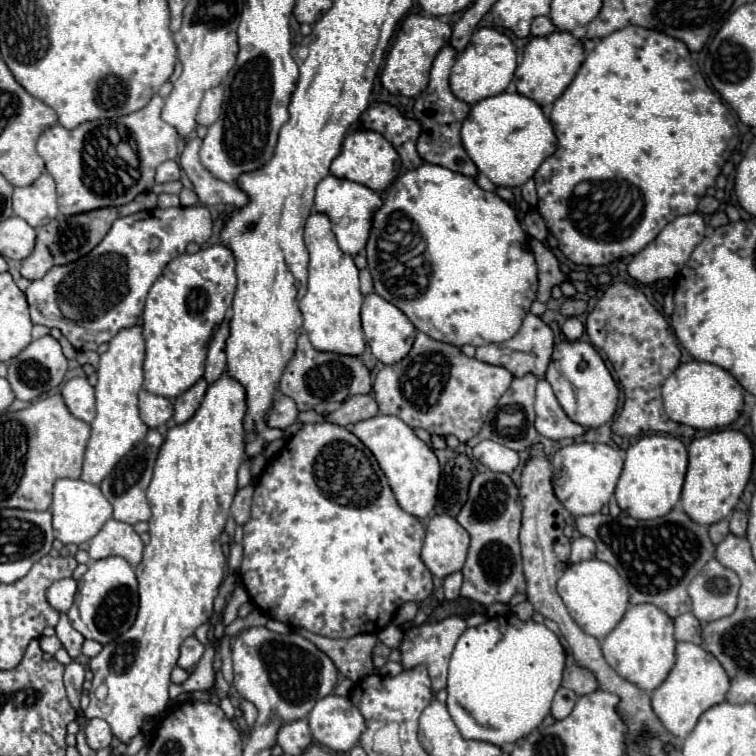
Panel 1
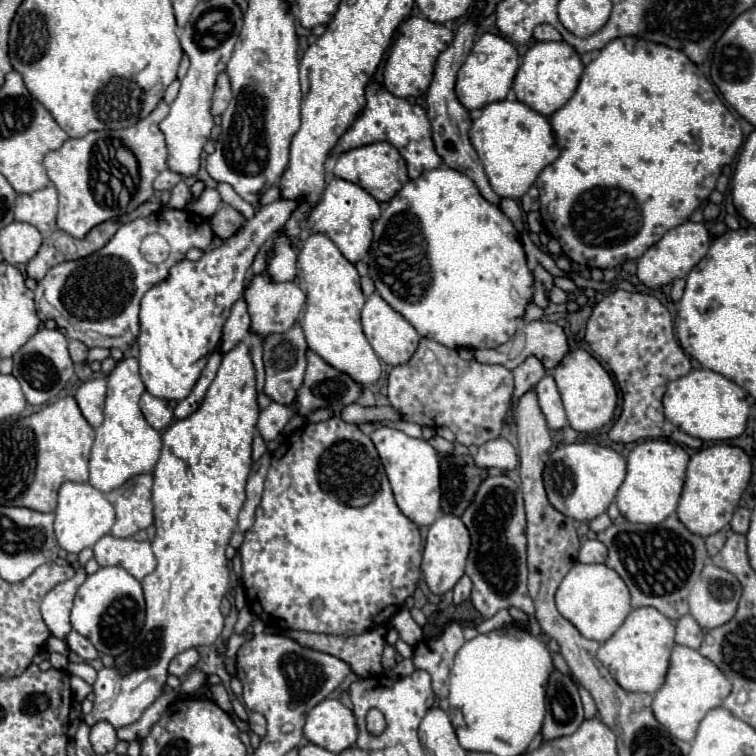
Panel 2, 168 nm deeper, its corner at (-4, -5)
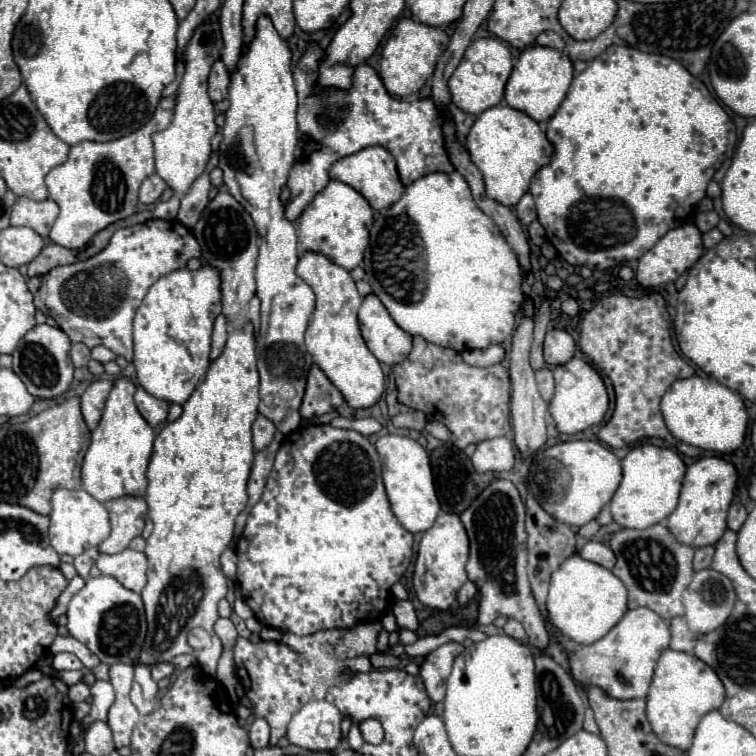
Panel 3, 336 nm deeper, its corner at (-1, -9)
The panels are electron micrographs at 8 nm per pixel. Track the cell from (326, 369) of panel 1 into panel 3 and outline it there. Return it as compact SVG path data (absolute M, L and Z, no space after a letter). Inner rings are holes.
M314 364L308 374L306 382L306 394L300 406L302 418L312 418L312 416L322 416L328 414L330 410L338 408L344 404L342 392L326 378L326 374Z

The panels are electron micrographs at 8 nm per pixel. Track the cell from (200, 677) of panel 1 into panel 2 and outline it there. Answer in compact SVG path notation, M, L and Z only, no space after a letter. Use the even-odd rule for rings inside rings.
M217 684L217 686L209 686L211 688L211 694L213 694L213 698L215 698L215 702L225 710L225 712L229 712L229 714L233 714L233 708L231 708L231 700L229 700L229 694L227 694L227 690L221 686L221 684Z

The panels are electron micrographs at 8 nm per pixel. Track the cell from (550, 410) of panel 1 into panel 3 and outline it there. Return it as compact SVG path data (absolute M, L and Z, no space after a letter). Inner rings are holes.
M546 368L538 370L538 372L536 372L536 382L538 382L538 390L540 390L542 398L544 398L546 402L550 402L550 400L552 400L552 396L554 396L552 370L546 370Z

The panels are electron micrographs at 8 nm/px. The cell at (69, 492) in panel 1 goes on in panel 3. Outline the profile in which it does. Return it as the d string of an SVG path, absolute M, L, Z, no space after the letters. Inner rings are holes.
M82 486L78 490L58 488L52 494L50 504L52 504L52 510L48 516L50 518L48 535L50 535L50 548L52 548L52 554L54 554L54 560L60 560L59 554L78 556L92 546L100 546L108 538L108 534L110 534L108 510L104 508L102 502L92 498Z

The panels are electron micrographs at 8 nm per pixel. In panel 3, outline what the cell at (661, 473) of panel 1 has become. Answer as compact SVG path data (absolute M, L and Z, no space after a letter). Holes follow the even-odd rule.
M642 444L626 454L626 458L622 460L622 470L622 482L610 502L612 518L622 528L650 528L666 520L678 504L680 486L686 472L686 464L682 462L682 458L674 450L654 444Z

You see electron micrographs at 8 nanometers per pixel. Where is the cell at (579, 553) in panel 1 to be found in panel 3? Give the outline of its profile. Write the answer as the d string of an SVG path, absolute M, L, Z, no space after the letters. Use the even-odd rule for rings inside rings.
M588 540L582 548L580 548L580 556L584 560L596 562L604 568L612 568L614 566L614 552L604 544L604 542L596 542L596 540Z

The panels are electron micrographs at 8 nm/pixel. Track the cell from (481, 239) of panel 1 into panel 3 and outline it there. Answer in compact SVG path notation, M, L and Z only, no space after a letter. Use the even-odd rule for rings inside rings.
M458 172L426 174L418 182L412 182L410 186L406 186L406 190L402 194L402 206L400 206L400 200L398 200L394 206L390 206L388 210L384 210L384 212L380 212L376 216L374 226L370 228L370 246L366 250L362 268L366 270L366 280L372 286L372 294L376 294L380 298L380 302L386 306L386 310L390 312L394 322L398 322L398 326L402 326L402 330L406 330L408 334L422 336L424 340L428 340L428 342L432 342L436 346L452 348L452 350L458 350L458 352L474 350L474 348L488 348L492 344L502 344L516 330L516 314L520 312L520 306L524 302L524 294L522 294L522 268L520 268L518 256L510 248L506 238L502 236L500 228L494 224L494 220L490 216L486 216L474 204L470 188L468 188L466 180Z

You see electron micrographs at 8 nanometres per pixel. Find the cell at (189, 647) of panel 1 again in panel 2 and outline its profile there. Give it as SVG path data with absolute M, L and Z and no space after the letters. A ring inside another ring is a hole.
M191 648L191 650L185 650L185 652L177 654L177 656L171 660L171 664L169 664L169 674L173 674L173 676L185 676L189 670L195 668L197 660L199 660L197 650L193 650L193 648Z

